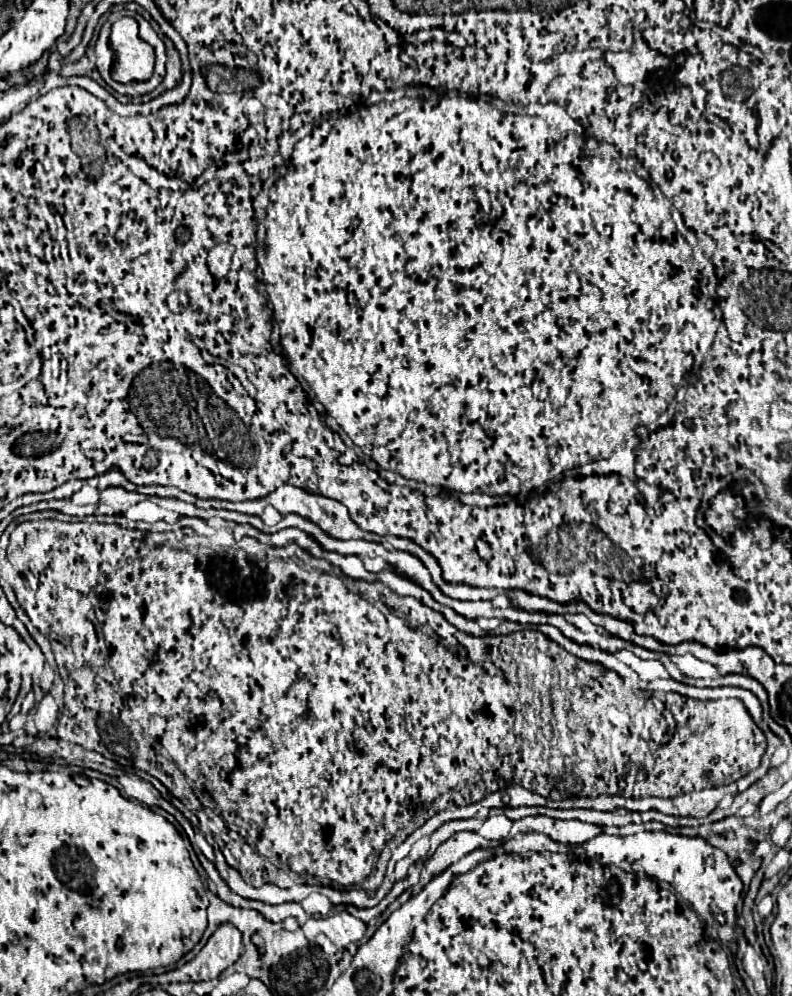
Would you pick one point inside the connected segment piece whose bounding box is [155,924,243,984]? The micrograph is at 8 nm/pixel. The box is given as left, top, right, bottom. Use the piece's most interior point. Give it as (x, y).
(224, 947)

